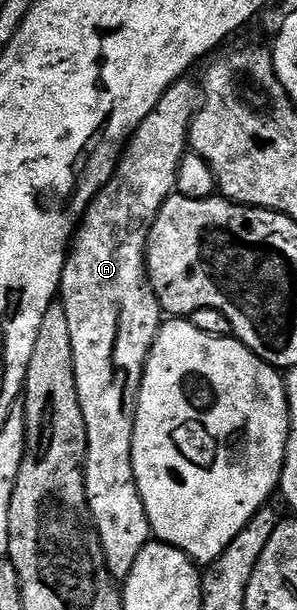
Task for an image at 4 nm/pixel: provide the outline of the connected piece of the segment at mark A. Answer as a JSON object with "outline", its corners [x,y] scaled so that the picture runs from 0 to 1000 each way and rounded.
{"outline":[[[609,130],[593,133],[552,151],[545,162],[532,162],[519,182],[505,182],[505,189],[492,189],[492,195],[478,195],[478,202],[444,216],[431,236],[418,241],[418,249],[404,252],[404,266],[391,270],[387,280],[377,282],[377,295],[354,300],[337,308],[333,320],[296,334],[296,344],[283,348],[276,367],[259,374],[249,393],[239,397],[229,423],[215,426],[215,443],[209,444],[195,482],[199,498],[215,502],[222,525],[229,534],[236,534],[236,569],[249,575],[249,595],[242,600],[249,602],[249,621],[263,634],[263,661],[276,667],[276,687],[290,687],[290,720],[296,721],[296,738],[283,754],[290,818],[310,839],[310,859],[323,862],[323,875],[343,890],[357,930],[370,936],[370,943],[394,949],[424,949],[438,943],[438,936],[451,930],[451,916],[465,916],[478,897],[492,897],[515,879],[512,866],[498,856],[498,839],[485,834],[485,820],[471,815],[465,792],[451,779],[451,766],[444,764],[444,721],[451,720],[451,693],[458,692],[458,651],[471,644],[471,625],[485,620],[485,595],[498,590],[498,577],[512,574],[512,564],[545,531],[545,508],[512,475],[512,466],[498,462],[498,449],[485,433],[485,410],[498,405],[498,380],[519,366],[519,359],[539,351],[545,333],[559,333],[559,326],[579,321],[593,308],[593,289],[599,287],[606,262],[613,262],[626,246],[636,243],[633,211],[646,205],[646,195],[660,190],[667,177],[667,139],[663,134],[657,139],[653,134],[633,131]]]}

